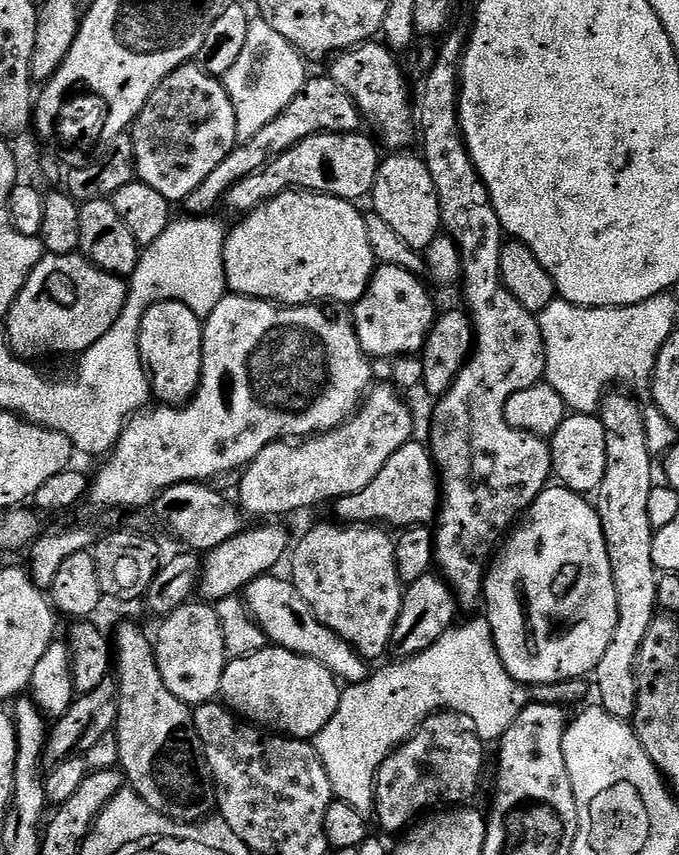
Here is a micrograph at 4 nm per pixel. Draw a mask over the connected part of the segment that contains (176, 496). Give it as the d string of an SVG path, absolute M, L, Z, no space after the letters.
M185 480L165 488L154 501L154 508L160 511L160 516L168 523L169 530L174 535L181 536L192 550L217 548L219 544L237 536L246 527L241 509L233 501L232 505L222 493L208 487L212 486L204 482Z

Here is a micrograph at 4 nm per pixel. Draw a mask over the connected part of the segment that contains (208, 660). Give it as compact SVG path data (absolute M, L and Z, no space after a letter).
M185 602L180 607L173 608L161 619L164 621L161 622L156 636L154 632L154 647L156 650L156 665L162 674L162 682L170 690L170 694L174 694L189 706L199 706L215 701L219 697L220 682L226 663L226 651L223 640L223 626L217 609L208 602L192 603Z

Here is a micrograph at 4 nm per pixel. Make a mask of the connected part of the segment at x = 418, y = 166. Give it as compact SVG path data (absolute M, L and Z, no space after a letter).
M396 150L385 155L372 183L371 207L384 221L403 238L408 245L427 247L441 231L440 194L436 190L436 179L430 174L423 155L411 156L411 151Z

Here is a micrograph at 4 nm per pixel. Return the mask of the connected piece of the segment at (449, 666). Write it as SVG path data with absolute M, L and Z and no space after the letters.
M480 618L480 620L468 620L457 623L455 626L449 626L441 636L438 637L428 648L421 648L419 652L415 654L405 655L405 660L400 660L397 664L388 664L385 668L380 668L373 671L364 680L359 680L356 683L349 683L347 687L341 691L340 701L338 702L338 708L334 710L334 714L321 730L314 737L314 743L316 745L316 752L322 758L322 762L326 766L328 775L332 778L334 785L334 792L337 797L348 798L351 797L351 792L356 792L359 788L371 789L376 783L376 772L380 769L380 763L384 761L385 756L389 752L393 751L394 745L406 740L412 733L419 727L421 720L424 720L429 714L435 713L437 710L451 710L453 712L459 712L460 715L468 717L471 720L472 725L476 727L477 732L481 733L485 741L495 741L497 738L503 736L506 729L512 725L512 721L515 720L516 715L520 713L522 707L522 699L520 700L520 691L522 691L521 685L514 679L513 676L508 673L506 666L502 662L502 658L498 654L496 649L496 643L492 637L492 627L487 622L487 619Z

